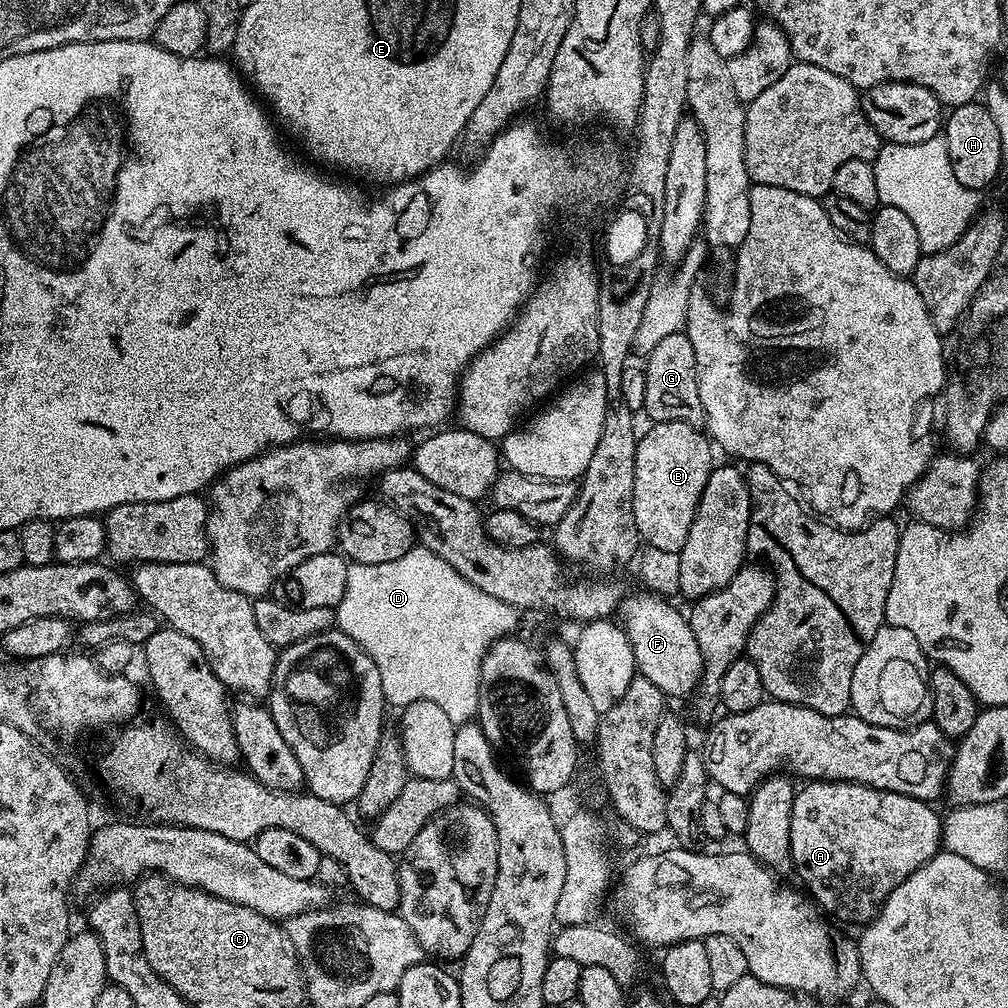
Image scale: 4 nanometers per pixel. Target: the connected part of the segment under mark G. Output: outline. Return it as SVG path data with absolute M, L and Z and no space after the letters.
M687 331L669 334L658 342L658 346L646 355L643 365L644 377L646 378L646 402L644 403L643 415L649 416L652 422L686 422L695 428L704 428L704 411L702 410L702 394L698 394L698 374L694 362L694 346L690 342Z

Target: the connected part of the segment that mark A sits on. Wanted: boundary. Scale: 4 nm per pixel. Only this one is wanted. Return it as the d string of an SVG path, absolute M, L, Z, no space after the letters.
M817 780L808 782L797 791L794 798L794 806L790 814L790 854L792 855L792 866L795 875L800 875L802 883L808 887L807 895L829 917L837 916L840 920L845 920L848 924L867 925L869 920L875 920L876 915L880 913L880 907L884 905L887 896L902 882L906 882L906 878L910 878L910 874L914 874L914 870L918 870L918 866L922 866L928 859L937 852L941 851L942 841L940 838L940 830L942 827L941 813L936 813L931 803L926 800L915 800L906 794L894 794L886 790L878 790L877 788L868 788L864 784L848 784L845 780Z

